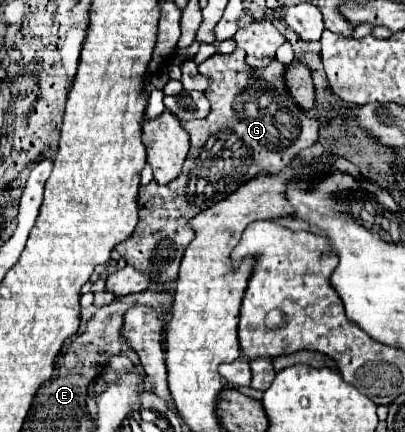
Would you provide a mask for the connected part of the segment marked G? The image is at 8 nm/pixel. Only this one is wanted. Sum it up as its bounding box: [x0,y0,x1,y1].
[116,48,318,284]

